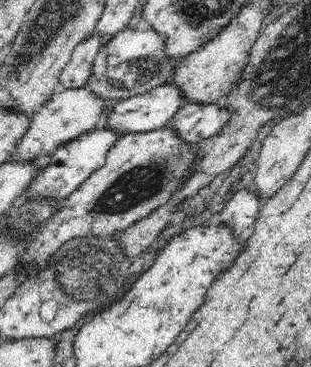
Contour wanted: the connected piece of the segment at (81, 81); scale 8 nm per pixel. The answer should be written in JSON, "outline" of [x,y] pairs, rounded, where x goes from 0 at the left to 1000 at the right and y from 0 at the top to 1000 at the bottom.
{"outline":[[[331,90],[299,93],[270,106],[241,128],[222,172],[196,193],[190,223],[228,243],[277,234],[293,199],[299,199],[299,166],[338,120]]]}

